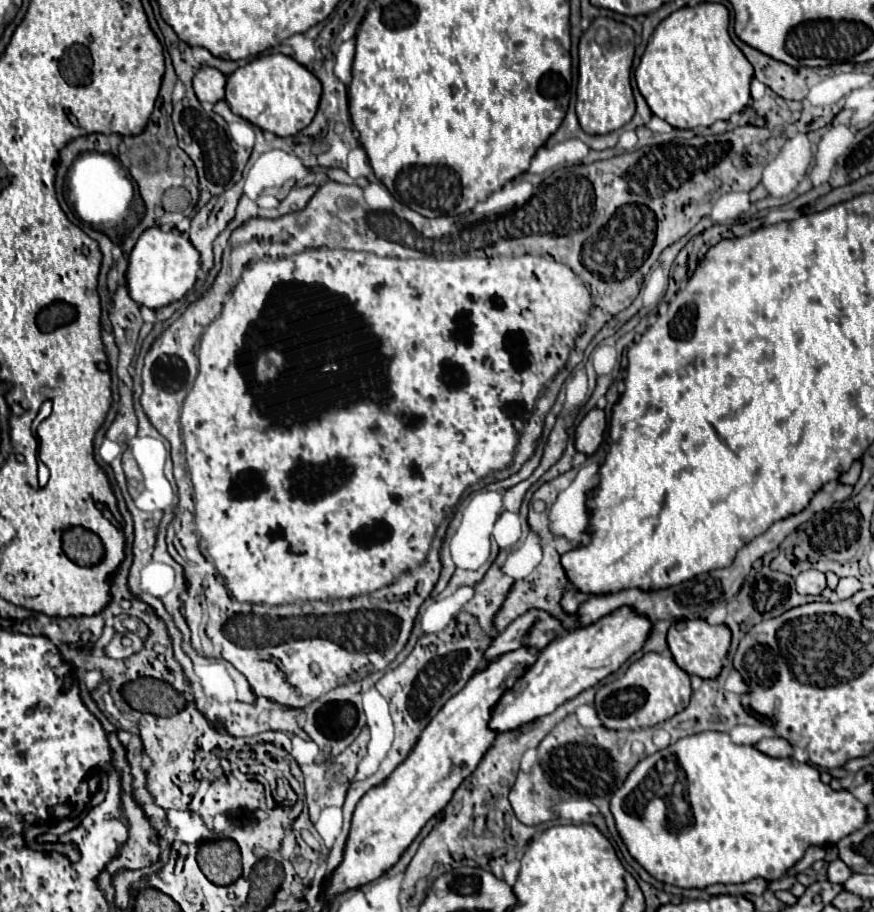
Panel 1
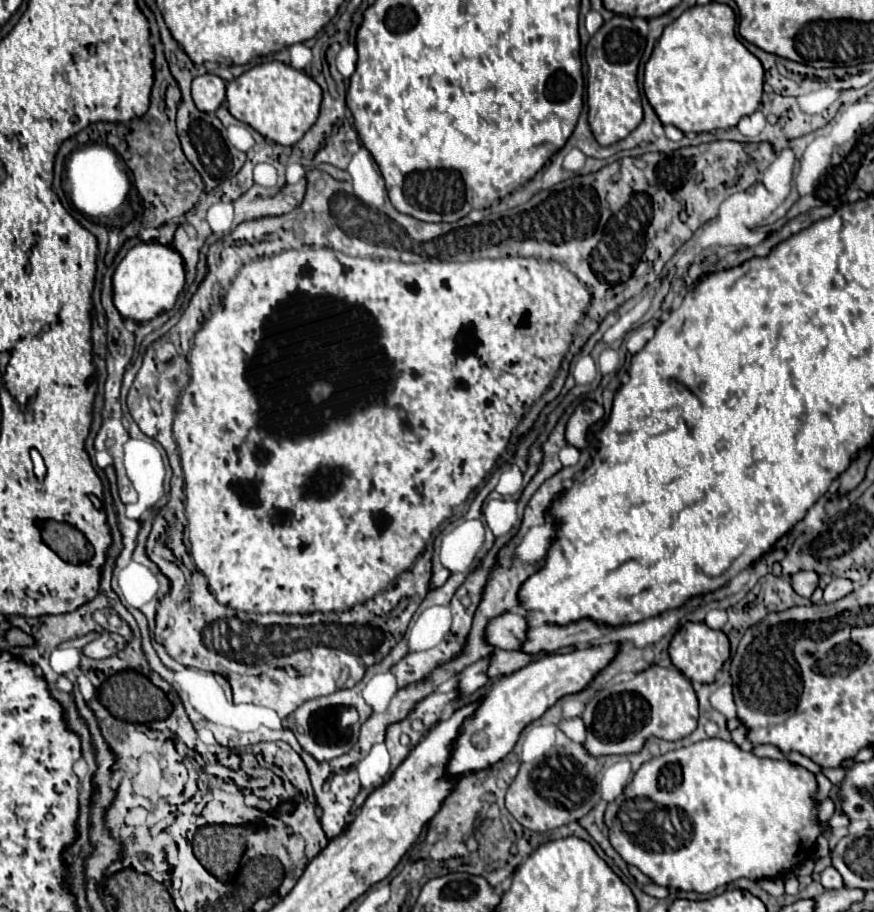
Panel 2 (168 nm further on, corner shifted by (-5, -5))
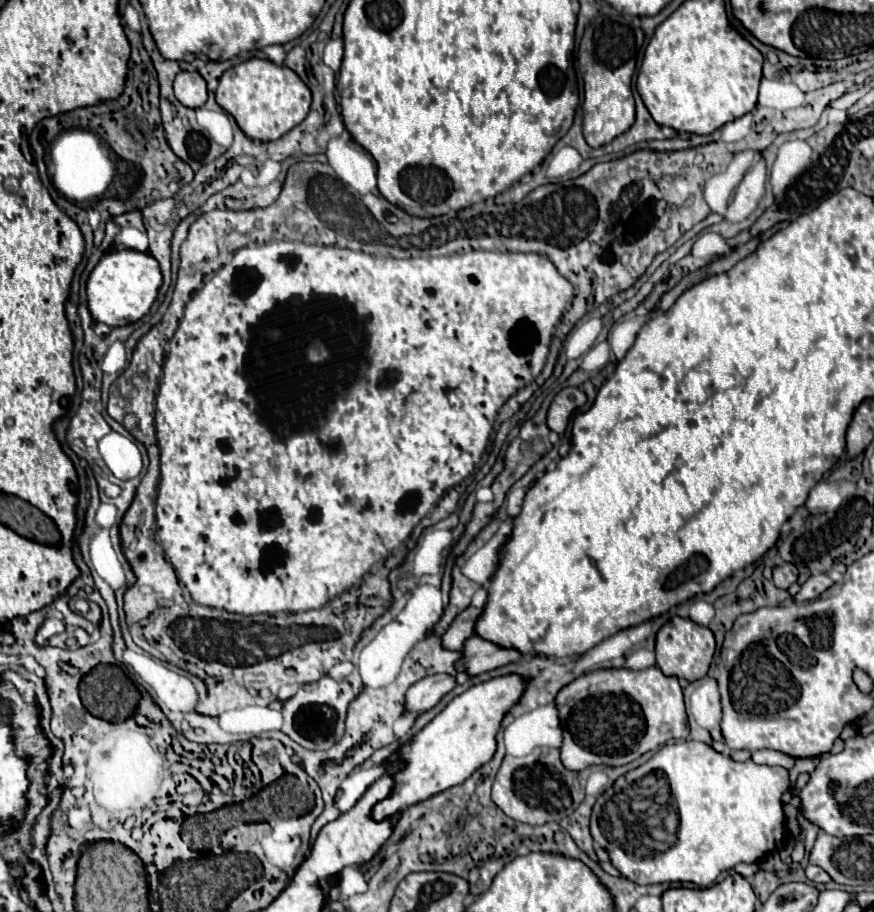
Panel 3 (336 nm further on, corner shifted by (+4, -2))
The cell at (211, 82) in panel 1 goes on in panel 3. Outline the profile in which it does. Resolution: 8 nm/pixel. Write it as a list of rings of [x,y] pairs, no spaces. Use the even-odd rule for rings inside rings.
[[[182,71],[174,79],[174,95],[176,99],[190,109],[198,109],[206,103],[208,91],[206,91],[206,81],[202,79],[200,73],[188,73]]]

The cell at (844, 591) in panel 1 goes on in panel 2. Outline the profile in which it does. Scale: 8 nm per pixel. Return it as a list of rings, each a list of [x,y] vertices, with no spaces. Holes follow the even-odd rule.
[[[833,578],[831,584],[825,588],[825,602],[835,602],[835,600],[841,600],[845,598],[847,594],[853,592],[853,582],[847,580],[847,578]]]

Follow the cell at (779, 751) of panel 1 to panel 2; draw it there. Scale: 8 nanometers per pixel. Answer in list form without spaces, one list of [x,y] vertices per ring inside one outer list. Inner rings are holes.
[[[773,744],[755,746],[755,748],[753,748],[753,754],[755,754],[755,756],[765,756],[765,758],[773,758],[773,760],[783,760],[783,758],[785,758],[785,754],[783,754],[777,746],[773,746]]]

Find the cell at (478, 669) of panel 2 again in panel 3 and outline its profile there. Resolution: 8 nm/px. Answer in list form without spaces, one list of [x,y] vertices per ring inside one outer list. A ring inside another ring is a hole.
[[[430,675],[420,681],[416,681],[404,697],[404,711],[406,713],[424,713],[432,709],[452,687],[454,687],[454,677],[450,675]]]

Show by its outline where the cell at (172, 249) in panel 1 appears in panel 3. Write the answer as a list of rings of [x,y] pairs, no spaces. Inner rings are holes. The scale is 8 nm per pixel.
[[[112,251],[100,259],[86,281],[86,297],[88,309],[96,323],[104,323],[108,327],[122,327],[138,321],[148,313],[152,303],[158,297],[158,289],[162,285],[162,275],[156,259],[148,253],[138,251]]]

